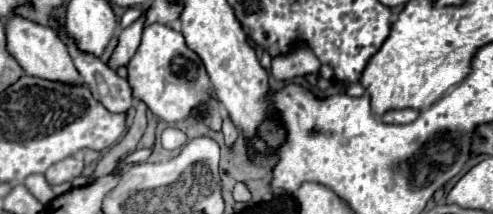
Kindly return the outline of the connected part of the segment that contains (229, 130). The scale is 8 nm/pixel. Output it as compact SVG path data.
M224 118L224 126L222 126L222 134L224 134L224 140L226 140L226 146L232 148L238 140L238 130L236 126L230 122L230 118Z

